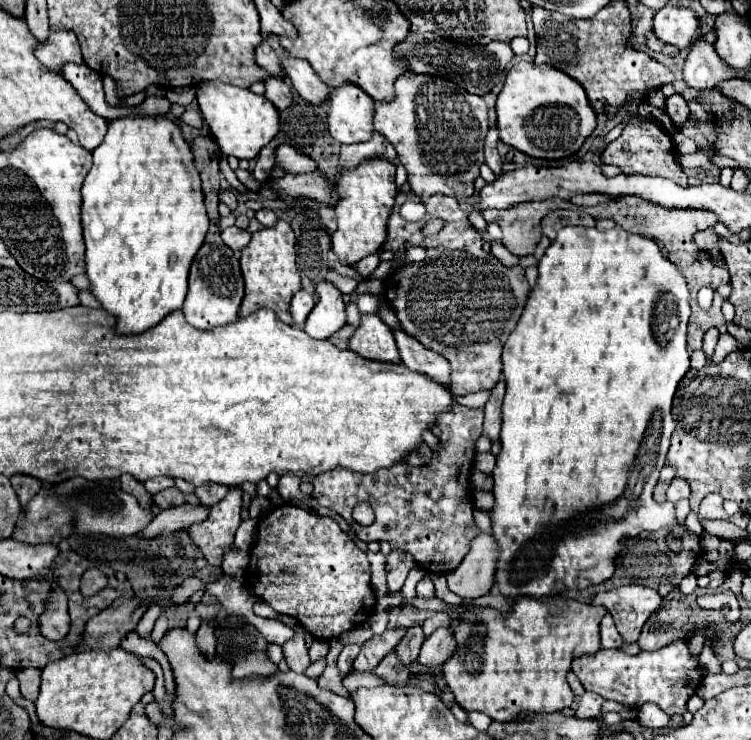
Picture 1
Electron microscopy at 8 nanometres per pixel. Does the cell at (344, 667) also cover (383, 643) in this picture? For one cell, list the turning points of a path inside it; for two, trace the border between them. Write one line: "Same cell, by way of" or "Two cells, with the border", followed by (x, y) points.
Two cells, with the border (352, 670), (353, 661), (355, 661), (355, 659), (359, 656), (361, 647)

